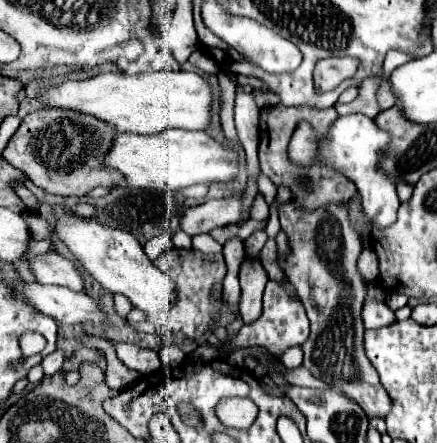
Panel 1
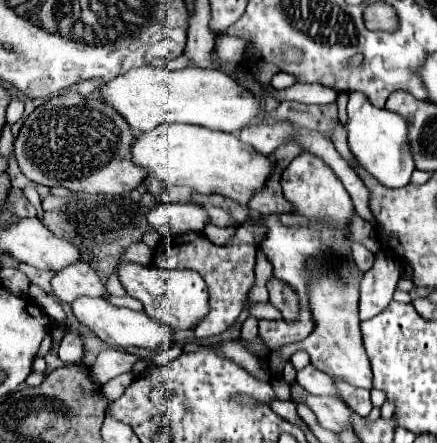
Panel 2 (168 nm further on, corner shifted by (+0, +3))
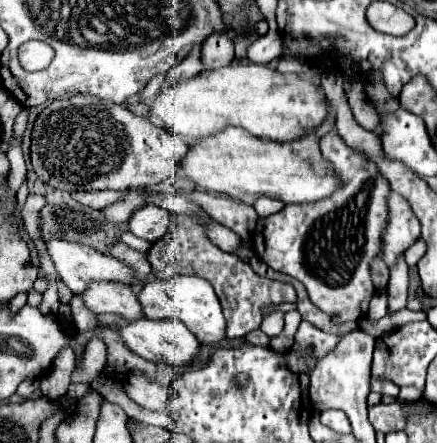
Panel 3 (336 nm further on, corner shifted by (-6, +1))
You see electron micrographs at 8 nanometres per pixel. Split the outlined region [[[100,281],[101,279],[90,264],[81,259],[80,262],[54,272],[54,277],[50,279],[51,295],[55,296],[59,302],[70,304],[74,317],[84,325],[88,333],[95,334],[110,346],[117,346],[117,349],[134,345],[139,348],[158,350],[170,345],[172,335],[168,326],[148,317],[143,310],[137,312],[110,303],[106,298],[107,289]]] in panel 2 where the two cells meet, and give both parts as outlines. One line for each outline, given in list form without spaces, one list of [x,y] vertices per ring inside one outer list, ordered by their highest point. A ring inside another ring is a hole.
[[[81,259],[80,262],[54,272],[54,277],[50,279],[51,295],[55,296],[59,302],[69,304],[82,296],[102,298],[107,295],[107,289],[100,281],[101,279],[90,264]]]
[[[82,296],[72,300],[70,307],[72,307],[74,317],[76,317],[78,322],[84,325],[88,333],[95,334],[99,339],[110,346],[117,346],[117,349],[123,349],[134,345],[139,348],[158,350],[162,347],[167,347],[172,341],[171,332],[164,323],[148,317],[143,310],[137,312],[131,309],[118,307],[107,301],[106,296],[102,296],[102,298]]]

